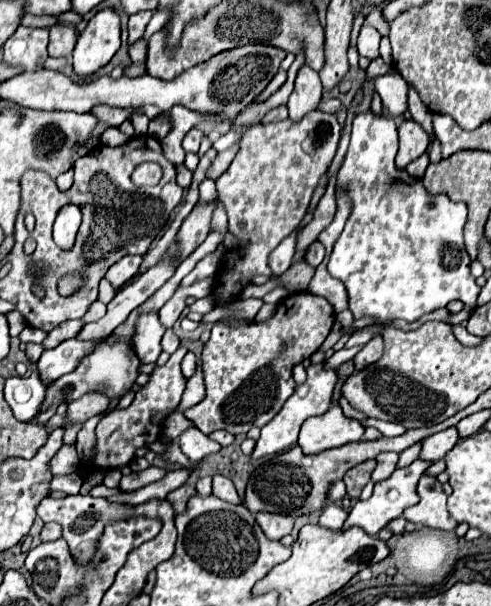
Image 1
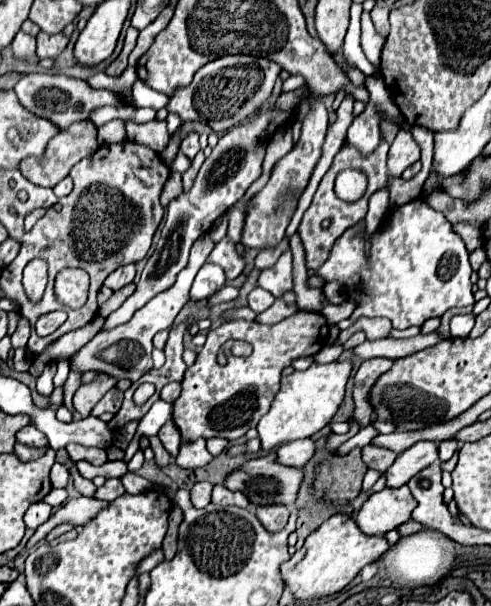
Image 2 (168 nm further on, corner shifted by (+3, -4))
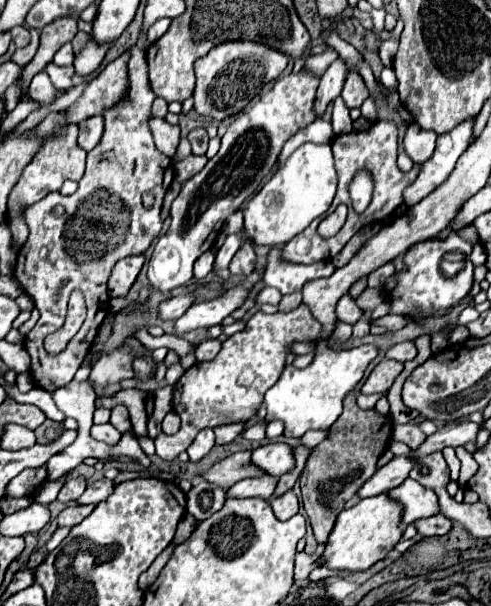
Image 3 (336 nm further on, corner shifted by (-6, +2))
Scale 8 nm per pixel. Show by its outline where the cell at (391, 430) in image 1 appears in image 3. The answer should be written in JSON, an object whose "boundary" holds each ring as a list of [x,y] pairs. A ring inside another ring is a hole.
{"boundary":[[[311,430],[306,432],[302,437],[301,437],[301,442],[300,445],[304,445],[308,448],[314,448],[316,447],[327,435],[329,434],[329,430],[327,431],[322,431],[322,430]]]}

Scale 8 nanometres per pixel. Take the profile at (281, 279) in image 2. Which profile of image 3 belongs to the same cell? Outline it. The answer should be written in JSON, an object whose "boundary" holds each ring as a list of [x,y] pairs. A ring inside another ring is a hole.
{"boundary":[[[273,249],[269,253],[269,263],[263,281],[269,287],[275,287],[283,295],[287,295],[293,291],[301,291],[307,281],[329,277],[334,271],[335,267],[331,260],[322,260],[310,265],[285,263],[281,261],[281,251]]]}

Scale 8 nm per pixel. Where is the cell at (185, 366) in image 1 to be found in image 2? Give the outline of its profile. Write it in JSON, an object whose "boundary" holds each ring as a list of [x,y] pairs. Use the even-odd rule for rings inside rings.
{"boundary":[[[171,382],[163,387],[160,398],[166,402],[173,403],[181,392],[180,382]]]}

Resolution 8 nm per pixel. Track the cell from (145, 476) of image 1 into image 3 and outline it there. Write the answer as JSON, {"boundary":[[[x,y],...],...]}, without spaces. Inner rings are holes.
{"boundary":[[[99,479],[99,481],[95,481],[93,485],[89,485],[89,487],[85,489],[85,493],[77,499],[77,503],[79,503],[79,505],[85,505],[85,503],[97,505],[99,501],[105,501],[105,499],[113,493],[113,489],[115,489],[113,481],[109,481],[109,479]]]}

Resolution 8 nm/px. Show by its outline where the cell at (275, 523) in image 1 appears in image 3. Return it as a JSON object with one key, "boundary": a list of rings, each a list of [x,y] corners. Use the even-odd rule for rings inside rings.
{"boundary":[[[287,491],[283,493],[281,497],[275,497],[275,499],[269,499],[271,507],[273,507],[273,513],[277,519],[285,521],[285,519],[291,519],[297,511],[299,511],[299,501],[295,497],[293,491]]]}

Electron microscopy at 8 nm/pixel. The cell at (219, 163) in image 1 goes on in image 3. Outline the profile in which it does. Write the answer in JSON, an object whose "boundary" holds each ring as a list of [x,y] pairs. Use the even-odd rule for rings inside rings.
{"boundary":[[[299,71],[299,73],[291,73],[287,77],[281,77],[275,81],[273,89],[269,93],[265,93],[247,113],[239,115],[227,129],[227,133],[221,139],[221,149],[219,153],[209,159],[209,163],[201,169],[201,173],[197,173],[197,177],[191,177],[189,181],[185,181],[181,185],[181,193],[179,197],[173,201],[171,207],[171,225],[167,229],[167,233],[163,237],[159,237],[159,243],[153,249],[151,261],[149,261],[149,271],[147,277],[151,281],[151,287],[159,289],[159,291],[171,291],[175,287],[185,285],[187,281],[193,279],[193,263],[197,261],[199,255],[203,255],[205,251],[213,249],[213,243],[217,239],[217,235],[223,229],[225,219],[241,209],[241,205],[245,201],[249,201],[249,197],[253,197],[253,193],[257,193],[257,189],[261,189],[261,185],[267,181],[267,177],[271,175],[273,165],[277,163],[277,157],[281,153],[283,143],[295,135],[299,129],[307,127],[309,123],[315,121],[315,91],[319,85],[319,77],[315,77],[309,71]]]}

